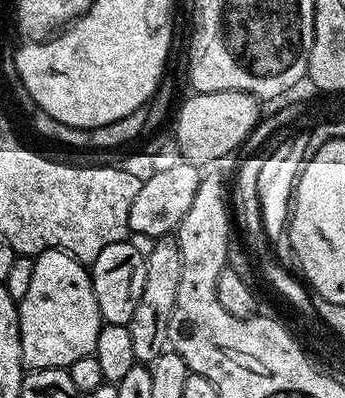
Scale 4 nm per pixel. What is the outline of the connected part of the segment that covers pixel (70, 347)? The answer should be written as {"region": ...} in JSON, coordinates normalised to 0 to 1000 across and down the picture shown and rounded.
{"region":[[[142,623],[99,656],[93,709],[81,739],[52,764],[58,889],[78,927],[200,927],[220,899],[272,889],[278,849],[299,819],[299,799],[278,769],[252,666],[235,663],[177,623]]]}

